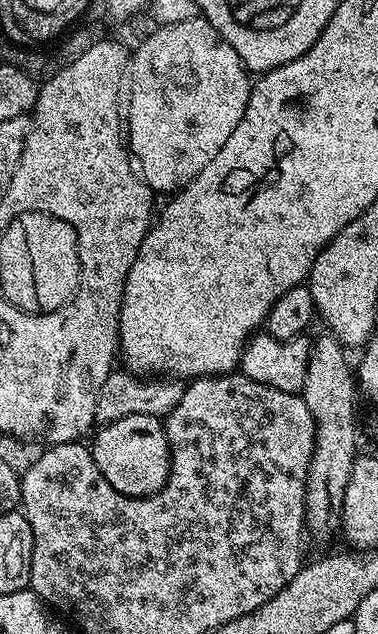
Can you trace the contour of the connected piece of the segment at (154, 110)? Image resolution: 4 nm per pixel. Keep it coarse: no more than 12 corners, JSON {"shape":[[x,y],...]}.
{"shape":[[199,16],[129,59],[137,173],[177,192],[212,164],[252,78]]}

